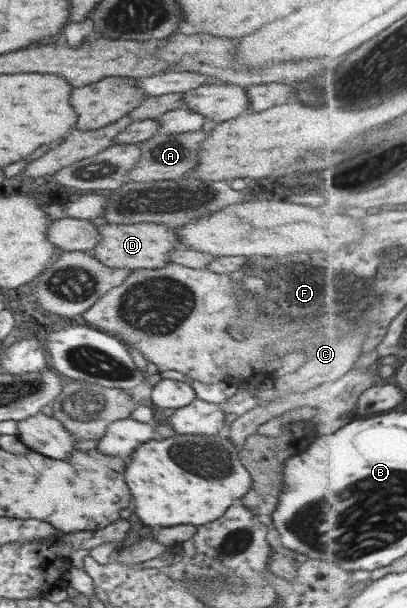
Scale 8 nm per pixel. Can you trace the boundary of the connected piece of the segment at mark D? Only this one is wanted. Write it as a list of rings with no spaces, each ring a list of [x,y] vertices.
[[[139,222],[135,224],[109,224],[97,227],[99,241],[90,251],[90,255],[107,268],[154,269],[169,263],[167,253],[178,247],[175,227],[165,224]]]

